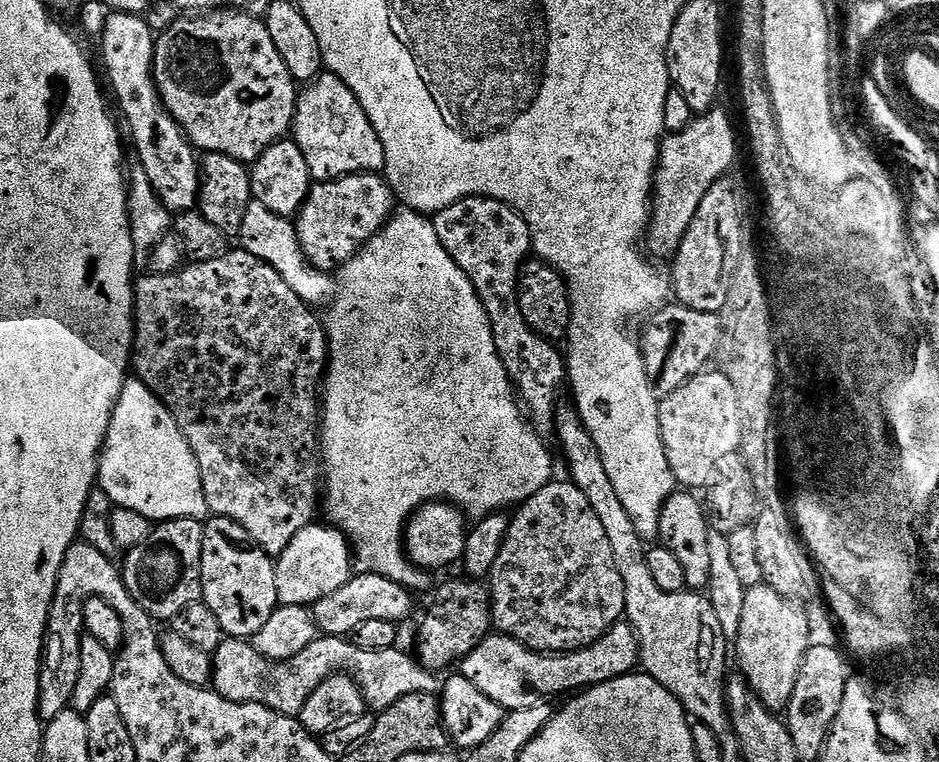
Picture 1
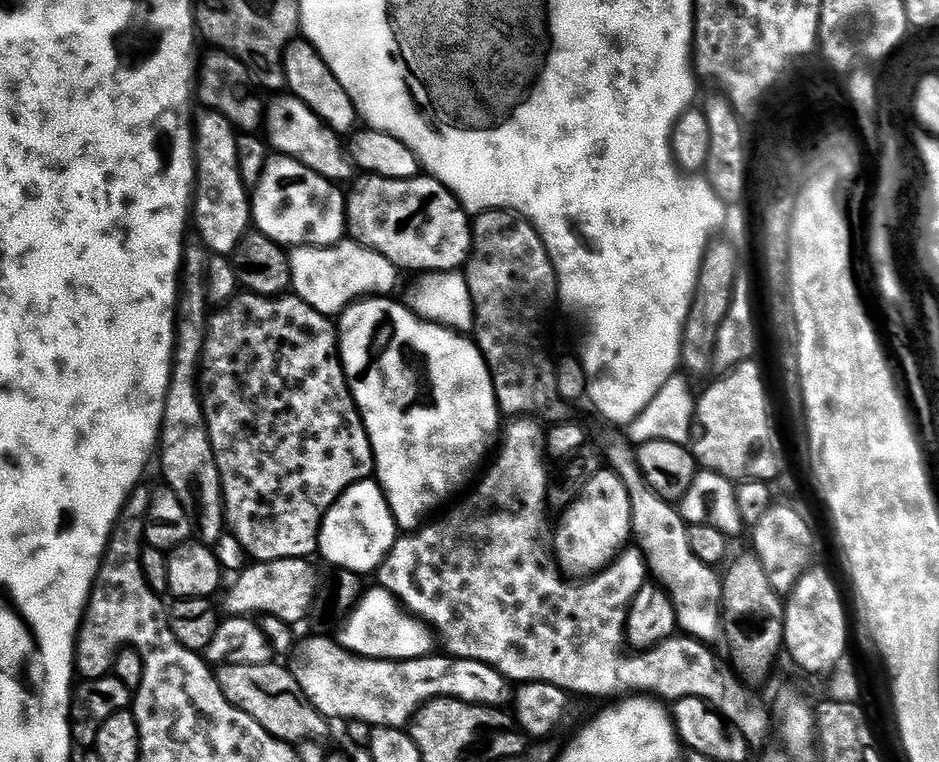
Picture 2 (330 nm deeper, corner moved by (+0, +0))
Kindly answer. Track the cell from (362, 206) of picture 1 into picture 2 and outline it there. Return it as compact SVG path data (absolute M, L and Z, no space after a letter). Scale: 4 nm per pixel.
M367 174L359 178L346 196L346 232L357 244L390 258L405 273L455 272L467 265L472 254L472 220L442 182L427 174L405 180Z

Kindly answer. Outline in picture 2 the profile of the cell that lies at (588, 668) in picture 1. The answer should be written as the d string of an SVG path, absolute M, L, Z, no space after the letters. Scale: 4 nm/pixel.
M373 586L369 592L367 589L345 620L348 621L338 635L338 643L355 656L365 656L368 660L417 660L433 651L433 633L409 615L391 592L379 586Z

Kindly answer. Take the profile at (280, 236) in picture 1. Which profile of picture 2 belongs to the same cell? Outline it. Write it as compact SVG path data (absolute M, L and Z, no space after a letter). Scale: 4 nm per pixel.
M345 238L329 248L291 249L292 286L291 291L301 296L314 310L323 316L335 317L348 305L370 296L391 297L399 282L401 273L382 254Z

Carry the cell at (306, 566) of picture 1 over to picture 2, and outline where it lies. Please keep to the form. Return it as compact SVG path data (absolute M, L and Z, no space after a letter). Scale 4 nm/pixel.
M375 479L359 480L337 498L324 516L318 552L333 564L333 569L357 574L375 573L390 554L397 535L396 519L380 485Z

